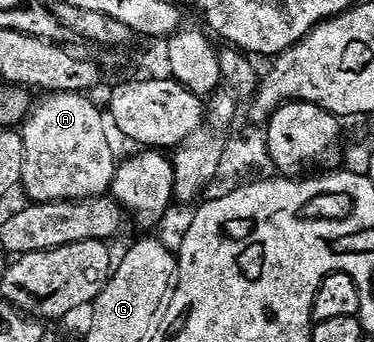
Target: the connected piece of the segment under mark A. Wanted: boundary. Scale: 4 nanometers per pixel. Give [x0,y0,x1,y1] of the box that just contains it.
[20,93,116,203]

